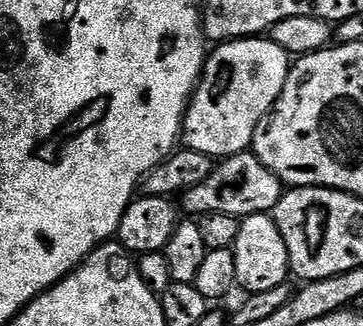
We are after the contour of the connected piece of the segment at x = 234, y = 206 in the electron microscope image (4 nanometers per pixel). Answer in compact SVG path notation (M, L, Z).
M247 152L221 159L208 176L208 180L204 180L204 184L196 184L196 188L181 195L180 206L185 213L187 210L190 213L187 215L190 216L231 214L241 220L250 214L270 214L282 199L283 193L282 181L271 170L264 168L264 164L260 164L256 155Z

